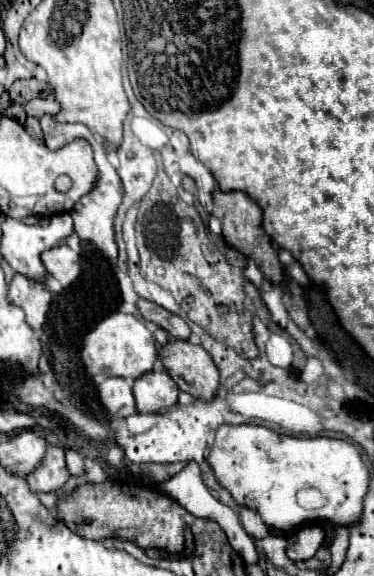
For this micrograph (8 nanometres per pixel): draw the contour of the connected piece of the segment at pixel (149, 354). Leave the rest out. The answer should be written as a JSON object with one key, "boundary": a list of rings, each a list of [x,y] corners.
{"boundary":[[[114,311],[112,315],[104,317],[100,323],[96,323],[96,327],[84,333],[80,341],[80,361],[90,377],[104,375],[104,377],[136,379],[152,371],[156,359],[158,359],[156,341],[146,329],[146,323],[134,315],[126,315],[120,311]]]}

